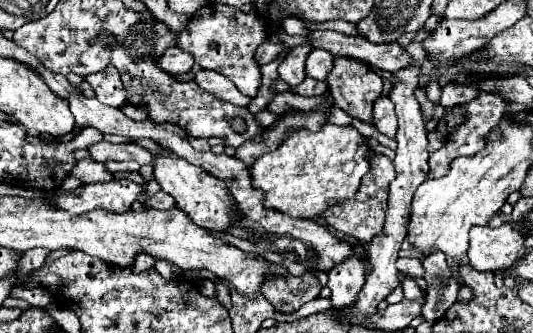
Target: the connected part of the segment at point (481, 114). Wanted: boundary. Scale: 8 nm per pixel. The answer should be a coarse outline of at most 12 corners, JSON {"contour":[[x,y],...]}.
{"contour":[[479,94],[467,120],[429,156],[427,178],[441,178],[457,156],[477,154],[507,102]]}

